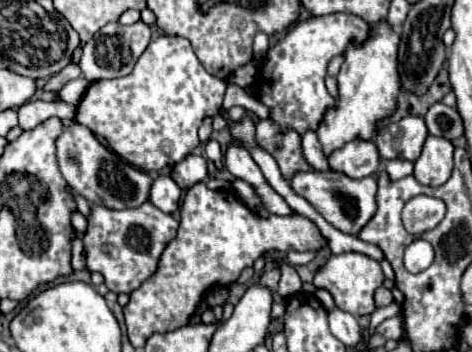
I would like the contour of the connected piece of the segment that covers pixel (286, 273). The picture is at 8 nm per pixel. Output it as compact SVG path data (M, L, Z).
M282 264L282 278L280 278L280 284L278 284L278 292L282 296L292 296L292 294L298 294L302 290L302 280L298 276L298 272L294 270L294 266L288 266L288 264Z

